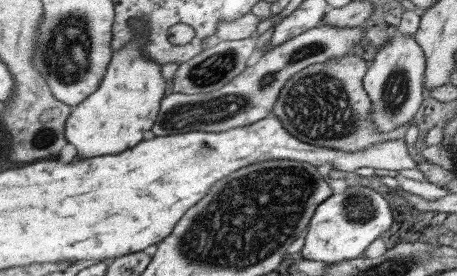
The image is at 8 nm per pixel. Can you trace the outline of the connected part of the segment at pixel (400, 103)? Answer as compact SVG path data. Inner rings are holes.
M397 30L390 35L388 43L376 51L361 80L362 88L371 103L370 119L376 131L388 133L406 121L411 122L422 102L424 61L422 49L416 41L410 36L403 36Z

